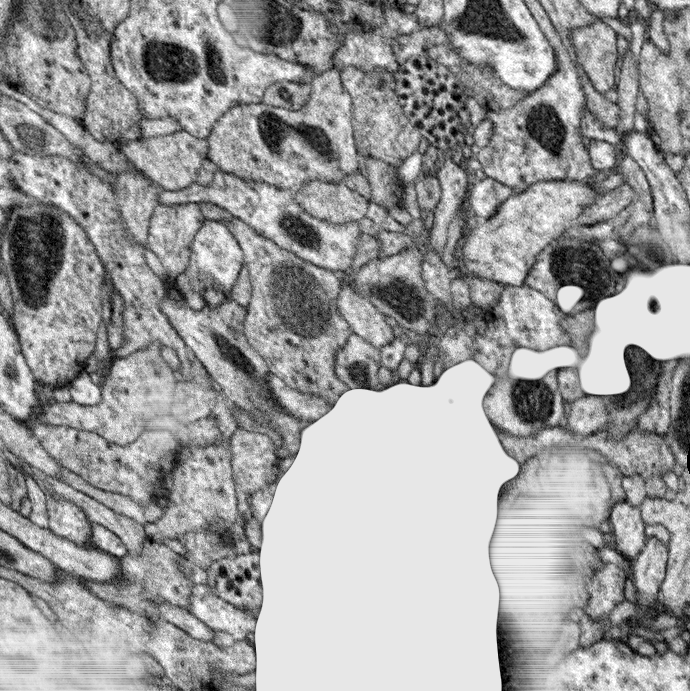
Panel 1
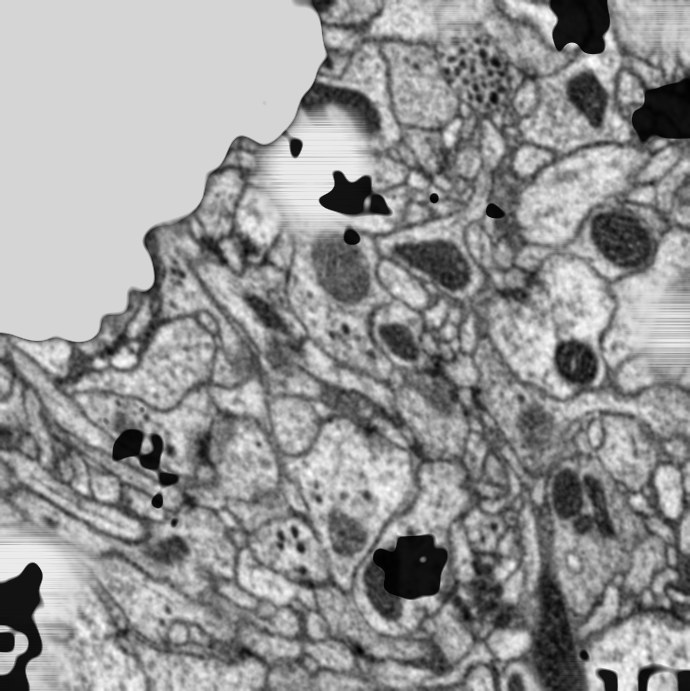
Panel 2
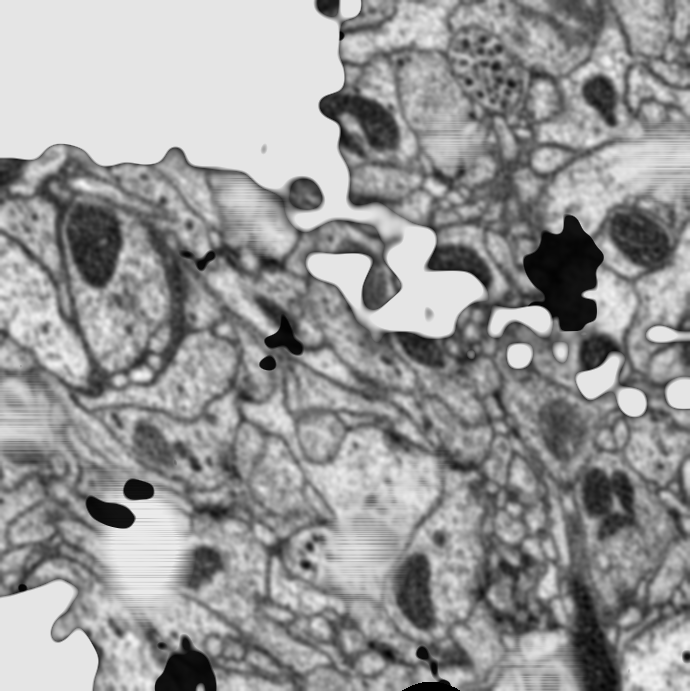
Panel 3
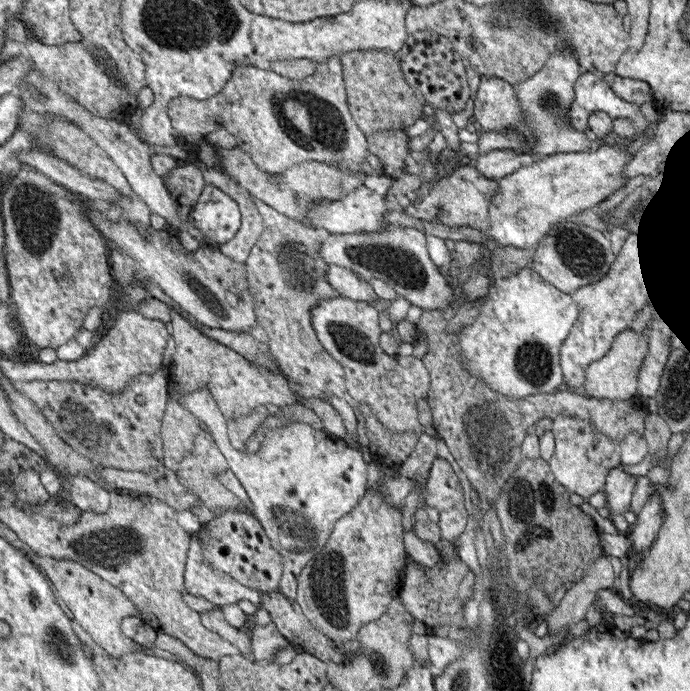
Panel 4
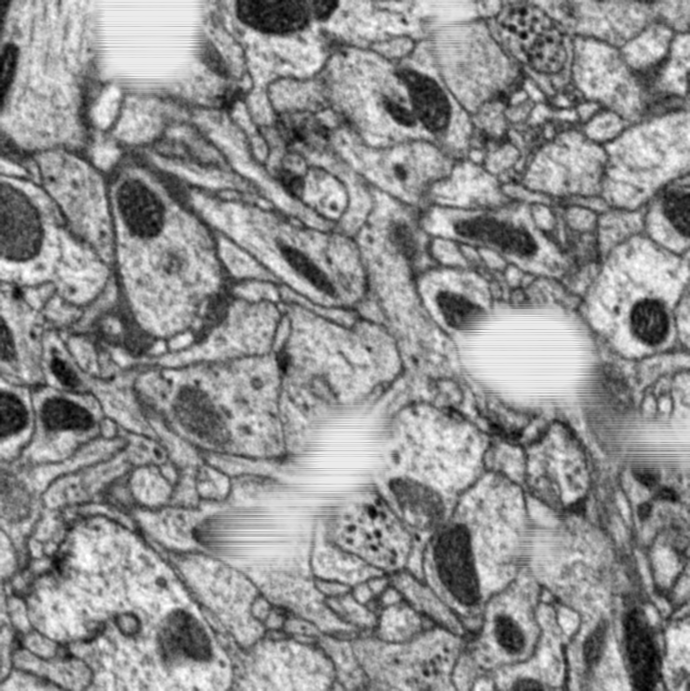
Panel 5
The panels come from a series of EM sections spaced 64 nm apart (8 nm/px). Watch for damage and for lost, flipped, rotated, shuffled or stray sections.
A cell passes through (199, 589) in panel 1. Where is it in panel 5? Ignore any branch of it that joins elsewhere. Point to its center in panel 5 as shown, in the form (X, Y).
(331, 563)

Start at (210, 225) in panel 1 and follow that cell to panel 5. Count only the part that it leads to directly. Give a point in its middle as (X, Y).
(320, 189)

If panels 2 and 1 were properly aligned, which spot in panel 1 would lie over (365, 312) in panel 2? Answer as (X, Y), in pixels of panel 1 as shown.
(328, 348)

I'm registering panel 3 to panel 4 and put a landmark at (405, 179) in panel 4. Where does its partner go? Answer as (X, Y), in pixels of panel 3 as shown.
(464, 181)

